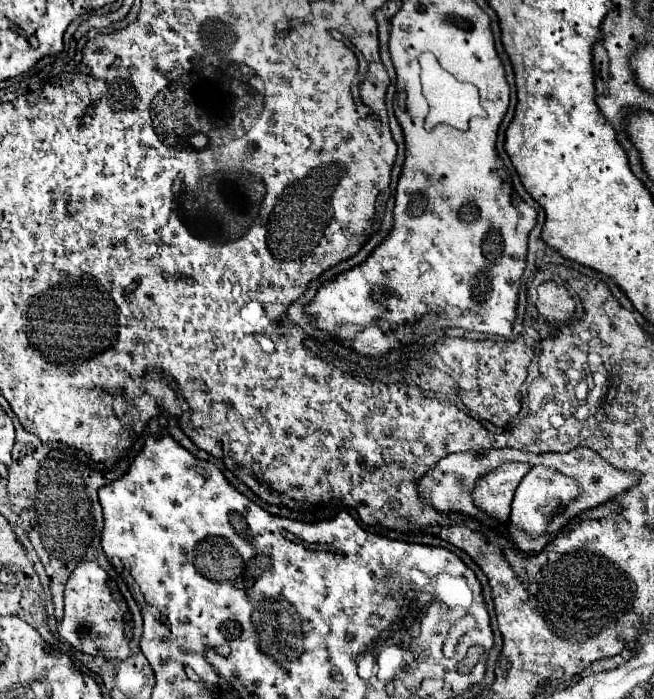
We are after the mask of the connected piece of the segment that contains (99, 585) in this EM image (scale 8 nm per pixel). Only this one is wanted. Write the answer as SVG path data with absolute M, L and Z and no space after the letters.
M82 562L70 574L64 590L64 618L58 626L58 634L80 652L124 660L130 654L128 640L124 636L124 622L106 582L108 574L96 562Z

